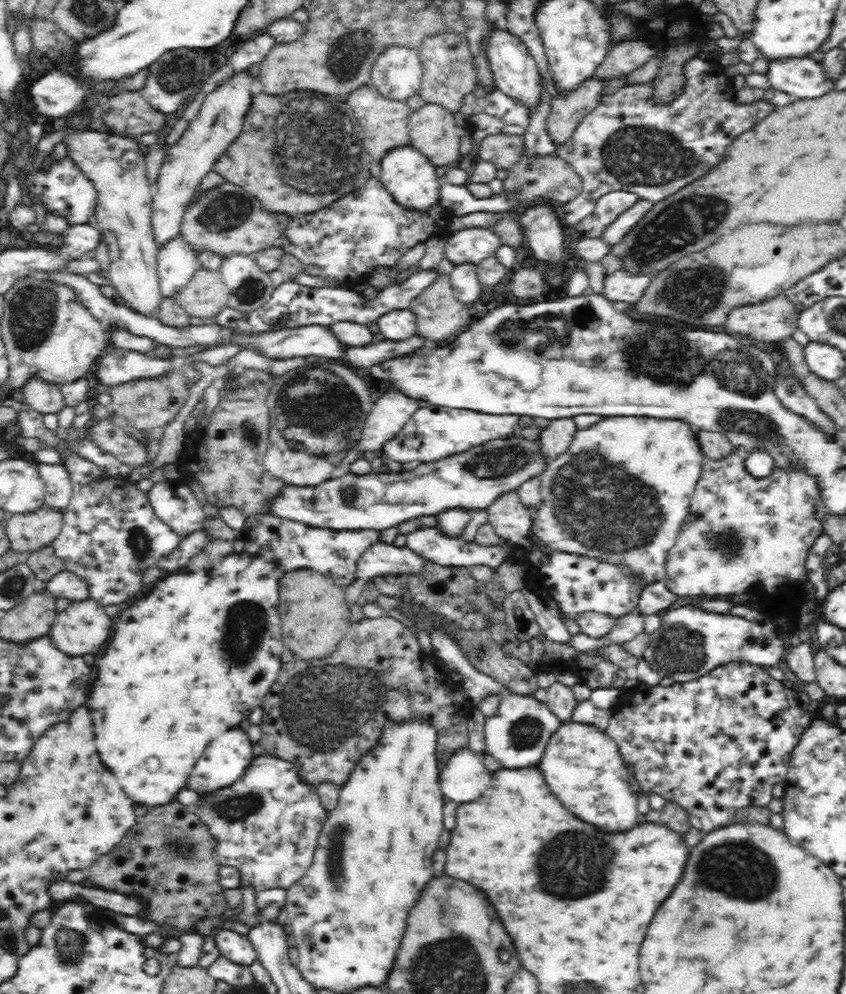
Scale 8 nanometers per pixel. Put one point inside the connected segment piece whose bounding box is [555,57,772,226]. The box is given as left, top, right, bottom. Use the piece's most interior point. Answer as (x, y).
(629, 142)

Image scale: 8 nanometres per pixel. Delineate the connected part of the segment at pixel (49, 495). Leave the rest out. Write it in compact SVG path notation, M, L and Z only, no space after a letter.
M37 463L42 481L45 483L44 509L64 513L73 496L73 485L69 473L60 464Z

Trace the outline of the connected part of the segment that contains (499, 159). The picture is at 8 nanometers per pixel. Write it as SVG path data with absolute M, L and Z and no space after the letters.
M487 135L478 146L480 160L491 162L497 170L508 169L518 162L522 150L525 150L523 136Z

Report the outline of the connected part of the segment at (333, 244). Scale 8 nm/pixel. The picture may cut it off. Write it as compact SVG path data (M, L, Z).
M370 178L364 188L342 196L328 208L292 218L276 243L285 253L296 257L310 276L332 281L334 287L366 288L371 269L377 266L392 269L413 246L432 237L448 235L454 216L440 202L426 210L404 208L394 202L376 178Z

